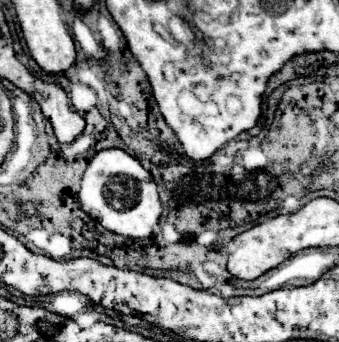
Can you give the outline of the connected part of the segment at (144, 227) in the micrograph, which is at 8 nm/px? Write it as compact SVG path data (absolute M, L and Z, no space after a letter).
M120 148L100 150L90 160L82 176L78 200L90 218L100 222L106 230L128 238L148 238L162 214L158 188L150 172L144 170L134 156Z

